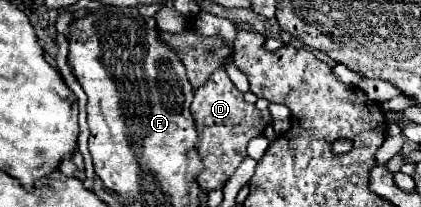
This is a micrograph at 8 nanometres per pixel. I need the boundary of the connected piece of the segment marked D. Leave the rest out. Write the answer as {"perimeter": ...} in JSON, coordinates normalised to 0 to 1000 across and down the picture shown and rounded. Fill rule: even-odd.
{"perimeter":[[[539,275],[539,295],[463,440],[463,478],[454,498],[458,565],[468,575],[468,623],[477,633],[473,729],[487,807],[477,826],[477,855],[468,855],[468,884],[482,923],[530,903],[572,768],[587,749],[587,681],[615,652],[615,633],[625,633],[648,585],[639,536],[615,536],[606,507],[577,478],[577,449],[553,411],[534,343],[539,304],[549,304],[549,275]]]}

